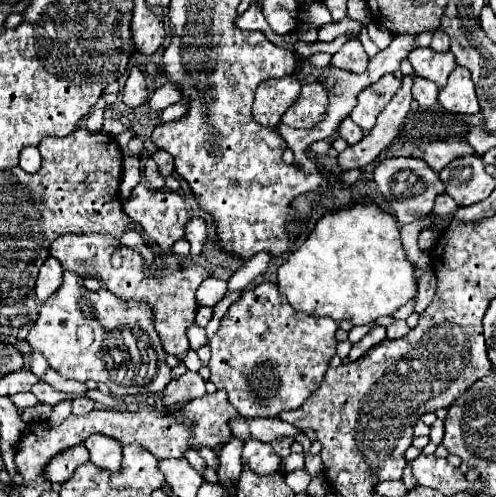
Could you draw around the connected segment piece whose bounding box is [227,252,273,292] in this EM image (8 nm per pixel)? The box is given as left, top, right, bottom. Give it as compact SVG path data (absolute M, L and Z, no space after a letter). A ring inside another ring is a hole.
M259 252L255 254L251 260L247 260L231 278L229 278L229 290L227 292L239 292L243 288L247 288L257 276L267 272L267 266L273 262L271 254L267 256L267 252Z

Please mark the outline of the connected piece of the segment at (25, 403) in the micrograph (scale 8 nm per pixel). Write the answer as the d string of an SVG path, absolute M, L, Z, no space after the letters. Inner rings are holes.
M25 392L25 394L17 394L17 396L11 396L13 404L19 408L19 410L25 410L25 408L33 408L39 404L39 400L35 398L33 392Z

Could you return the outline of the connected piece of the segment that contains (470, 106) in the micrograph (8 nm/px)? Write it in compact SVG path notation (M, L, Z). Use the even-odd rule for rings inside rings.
M457 66L445 88L439 92L439 104L449 110L449 112L459 112L459 114L477 114L479 104L475 96L475 88L471 82L471 72L465 70L463 66Z

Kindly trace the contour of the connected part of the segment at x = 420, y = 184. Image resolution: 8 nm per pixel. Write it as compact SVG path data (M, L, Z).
M387 158L379 162L379 166L375 168L375 182L401 224L409 224L431 214L435 196L445 192L445 186L439 180L437 172L433 172L427 162L419 158Z

